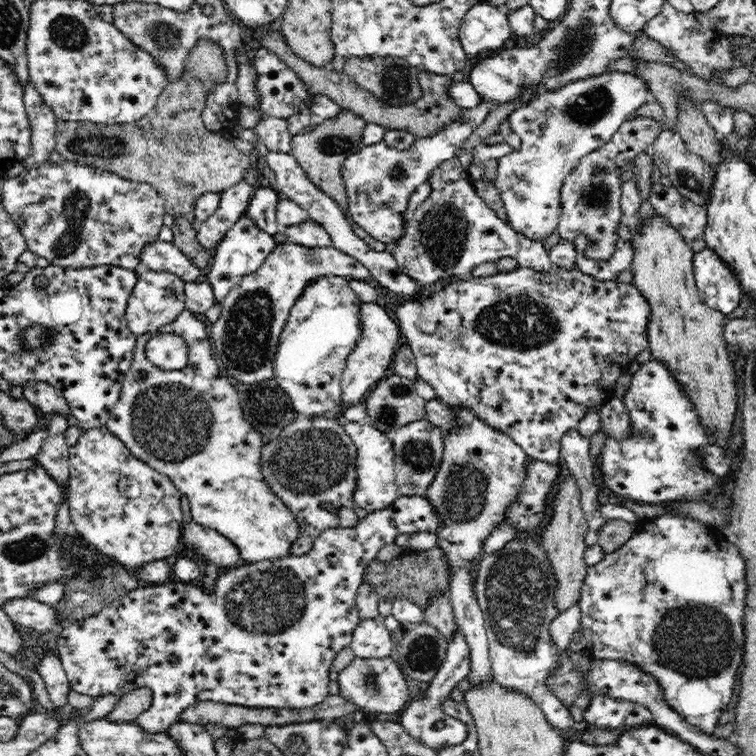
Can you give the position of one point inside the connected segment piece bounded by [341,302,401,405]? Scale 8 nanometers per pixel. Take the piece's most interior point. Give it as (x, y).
(373, 355)

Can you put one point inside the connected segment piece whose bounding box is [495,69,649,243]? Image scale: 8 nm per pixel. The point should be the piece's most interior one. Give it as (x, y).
(557, 128)

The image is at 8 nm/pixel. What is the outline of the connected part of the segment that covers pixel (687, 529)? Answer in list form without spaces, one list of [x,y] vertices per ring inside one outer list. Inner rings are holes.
[[[681,501],[674,504],[674,508],[666,514],[659,515],[651,521],[641,522],[639,529],[620,547],[618,550],[605,553],[598,564],[587,567],[586,576],[581,588],[581,597],[578,606],[581,610],[580,632],[583,633],[587,645],[584,649],[594,659],[626,660],[632,661],[638,667],[644,668],[645,672],[652,673],[661,688],[664,688],[665,700],[669,702],[674,712],[680,714],[682,719],[691,727],[698,728],[703,735],[713,735],[722,711],[732,702],[734,696],[734,686],[736,686],[736,676],[738,668],[742,666],[743,654],[743,628],[742,614],[743,605],[746,604],[746,563],[738,554],[738,547],[725,540],[718,532],[718,535],[710,535],[706,527],[702,527],[702,522],[690,517],[680,516],[678,506]]]

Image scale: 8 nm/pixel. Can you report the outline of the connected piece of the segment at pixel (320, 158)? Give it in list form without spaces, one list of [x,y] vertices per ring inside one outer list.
[[[341,109],[338,116],[315,123],[311,128],[302,130],[291,137],[291,154],[312,182],[334,199],[341,209],[347,208],[347,196],[343,190],[342,162],[351,153],[362,150],[362,132],[366,121],[350,110]]]

